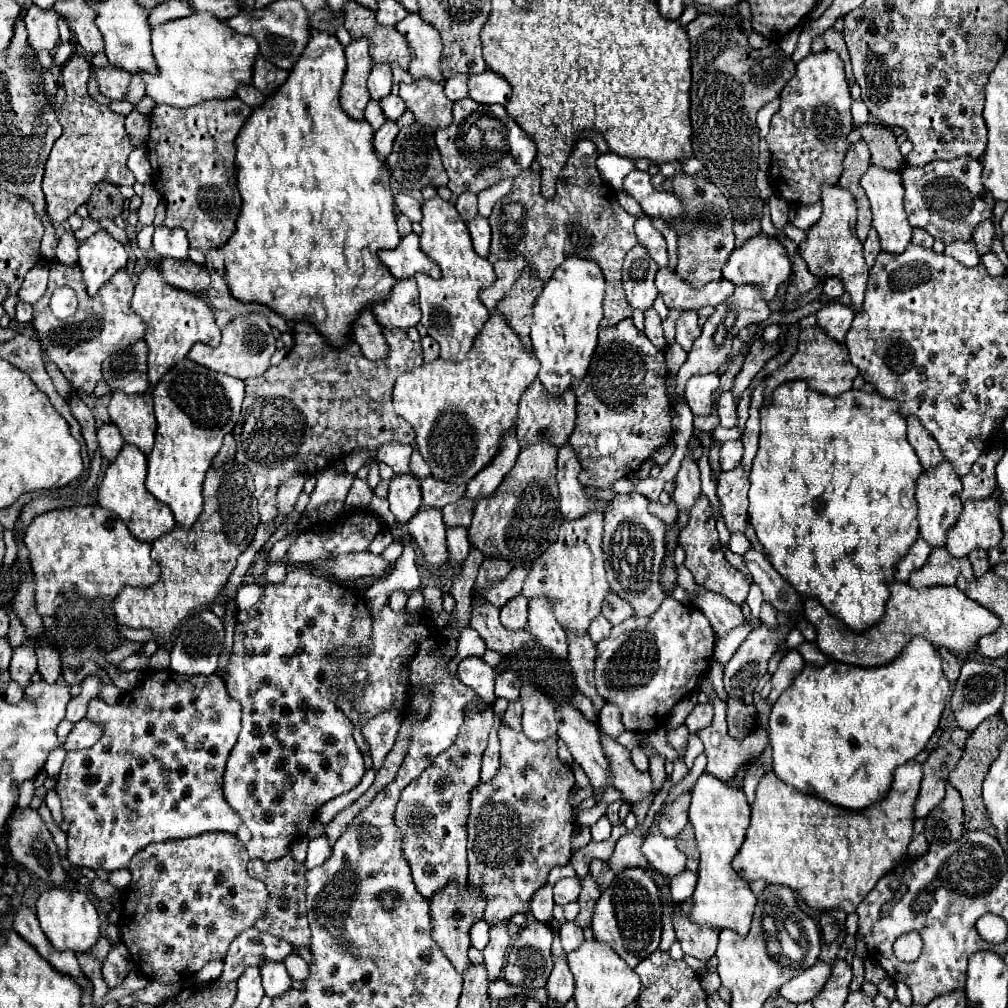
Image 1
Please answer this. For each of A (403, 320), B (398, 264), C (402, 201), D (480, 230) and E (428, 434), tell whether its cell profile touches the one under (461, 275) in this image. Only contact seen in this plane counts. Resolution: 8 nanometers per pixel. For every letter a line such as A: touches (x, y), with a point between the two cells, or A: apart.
A: touches (418, 299)
B: touches (428, 259)
C: touches (421, 214)
D: touches (472, 244)
E: touches (472, 344)

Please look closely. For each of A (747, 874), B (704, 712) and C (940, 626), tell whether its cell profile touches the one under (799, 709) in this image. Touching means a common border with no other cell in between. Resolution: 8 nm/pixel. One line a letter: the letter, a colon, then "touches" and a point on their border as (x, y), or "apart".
A: touches (836, 804)
B: apart
C: touches (892, 660)

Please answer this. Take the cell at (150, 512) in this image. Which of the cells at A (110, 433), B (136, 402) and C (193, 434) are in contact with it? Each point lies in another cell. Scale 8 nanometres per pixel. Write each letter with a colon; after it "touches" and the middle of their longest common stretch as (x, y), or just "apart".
A: touches (118, 454)
B: touches (137, 448)
C: touches (154, 496)

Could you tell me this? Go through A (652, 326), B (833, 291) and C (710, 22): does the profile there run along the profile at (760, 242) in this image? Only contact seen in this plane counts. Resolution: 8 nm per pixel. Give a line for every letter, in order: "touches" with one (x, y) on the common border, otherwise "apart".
A: apart
B: apart
C: touches (748, 240)

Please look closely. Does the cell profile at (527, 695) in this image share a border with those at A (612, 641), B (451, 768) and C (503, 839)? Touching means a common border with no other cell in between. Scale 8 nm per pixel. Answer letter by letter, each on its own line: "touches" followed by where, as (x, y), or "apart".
A: apart
B: apart
C: touches (523, 729)

